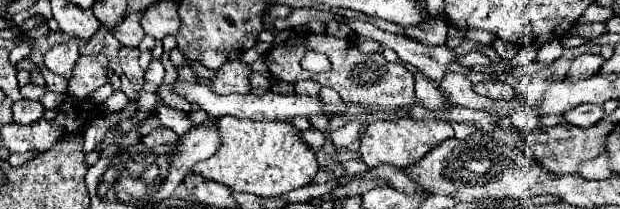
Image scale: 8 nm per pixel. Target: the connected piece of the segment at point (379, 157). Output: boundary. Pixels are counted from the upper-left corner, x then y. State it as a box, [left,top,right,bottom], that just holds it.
[361,119,453,167]

